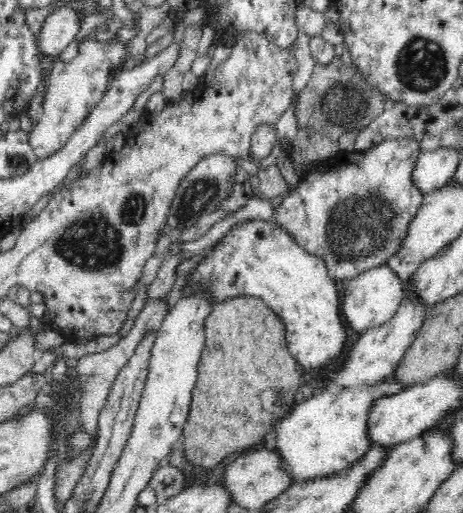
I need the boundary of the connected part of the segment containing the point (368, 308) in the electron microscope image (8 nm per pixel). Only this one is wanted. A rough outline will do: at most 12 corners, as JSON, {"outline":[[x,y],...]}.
{"outline":[[388,265],[345,284],[342,315],[360,335],[397,312],[404,282]]}

